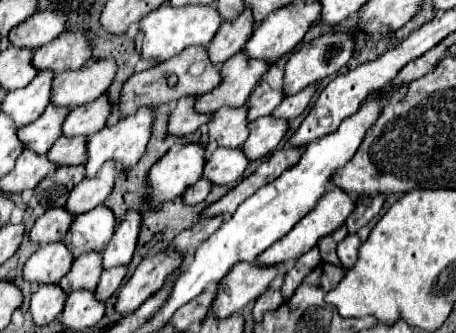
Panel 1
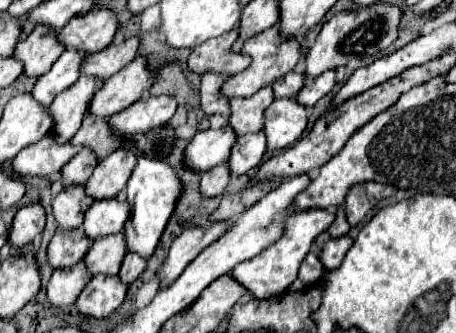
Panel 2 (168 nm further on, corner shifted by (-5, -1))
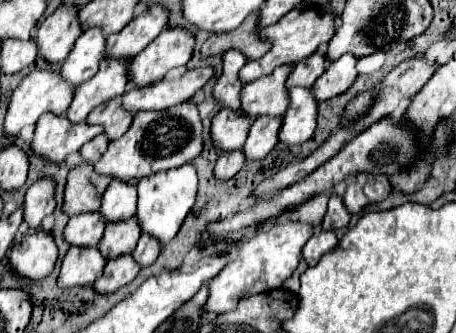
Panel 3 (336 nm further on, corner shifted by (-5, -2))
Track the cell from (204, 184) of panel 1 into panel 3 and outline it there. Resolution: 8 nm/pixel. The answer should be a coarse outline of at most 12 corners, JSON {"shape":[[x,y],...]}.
{"shape":[[241,150],[225,152],[217,158],[215,178],[231,180],[245,156]]}

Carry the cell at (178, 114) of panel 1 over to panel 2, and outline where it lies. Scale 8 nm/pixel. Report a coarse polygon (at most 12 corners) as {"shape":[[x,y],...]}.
{"shape":[[207,71],[201,79],[205,115],[229,117],[229,99],[221,95],[225,77]]}

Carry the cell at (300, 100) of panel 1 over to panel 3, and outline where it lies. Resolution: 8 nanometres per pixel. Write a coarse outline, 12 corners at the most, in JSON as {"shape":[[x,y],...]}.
{"shape":[[341,56],[309,88],[317,102],[343,94],[357,76],[353,56]]}

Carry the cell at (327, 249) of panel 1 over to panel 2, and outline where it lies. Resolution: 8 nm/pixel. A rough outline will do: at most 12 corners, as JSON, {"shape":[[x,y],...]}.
{"shape":[[343,207],[335,211],[335,221],[315,243],[321,247],[327,239],[341,237],[349,231]]}

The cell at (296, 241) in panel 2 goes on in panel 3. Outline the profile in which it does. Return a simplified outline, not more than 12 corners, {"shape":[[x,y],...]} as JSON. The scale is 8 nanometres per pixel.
{"shape":[[313,226],[259,230],[209,282],[205,310],[281,288]]}

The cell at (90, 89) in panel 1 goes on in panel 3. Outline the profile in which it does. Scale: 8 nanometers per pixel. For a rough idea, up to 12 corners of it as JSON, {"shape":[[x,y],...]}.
{"shape":[[153,6],[107,38],[105,58],[135,58],[169,14]]}

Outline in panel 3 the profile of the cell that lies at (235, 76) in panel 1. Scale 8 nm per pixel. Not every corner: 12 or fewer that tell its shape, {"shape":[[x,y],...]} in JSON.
{"shape":[[295,8],[261,28],[273,50],[245,64],[243,84],[297,64],[331,40],[331,12]]}

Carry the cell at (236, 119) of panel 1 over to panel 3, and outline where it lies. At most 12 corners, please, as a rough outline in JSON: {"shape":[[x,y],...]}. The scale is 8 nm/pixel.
{"shape":[[291,66],[243,86],[241,112],[253,120],[289,106]]}

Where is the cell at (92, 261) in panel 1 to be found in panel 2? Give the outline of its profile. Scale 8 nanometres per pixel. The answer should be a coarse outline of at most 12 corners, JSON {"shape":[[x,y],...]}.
{"shape":[[125,235],[95,239],[83,261],[93,275],[117,275]]}

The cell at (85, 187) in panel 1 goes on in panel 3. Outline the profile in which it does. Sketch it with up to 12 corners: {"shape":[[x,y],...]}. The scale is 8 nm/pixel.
{"shape":[[199,110],[139,112],[95,172],[137,182],[201,154]]}

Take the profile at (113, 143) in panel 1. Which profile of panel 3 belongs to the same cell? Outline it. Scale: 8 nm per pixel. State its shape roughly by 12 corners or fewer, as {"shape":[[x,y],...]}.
{"shape":[[213,68],[187,70],[123,94],[123,108],[165,110],[189,100]]}

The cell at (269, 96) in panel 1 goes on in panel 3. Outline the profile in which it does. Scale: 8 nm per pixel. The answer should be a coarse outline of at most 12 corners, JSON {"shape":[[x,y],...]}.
{"shape":[[325,48],[297,62],[287,88],[311,88],[327,68]]}

